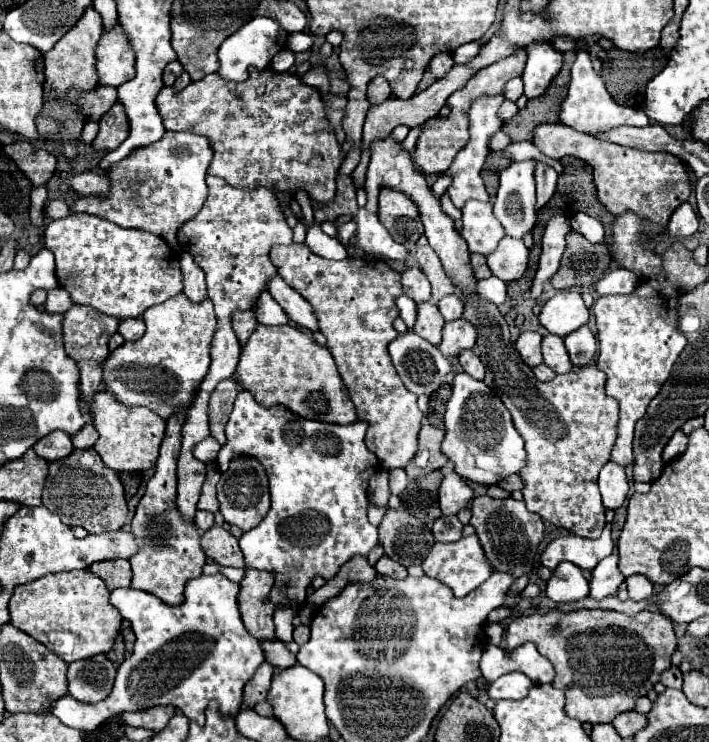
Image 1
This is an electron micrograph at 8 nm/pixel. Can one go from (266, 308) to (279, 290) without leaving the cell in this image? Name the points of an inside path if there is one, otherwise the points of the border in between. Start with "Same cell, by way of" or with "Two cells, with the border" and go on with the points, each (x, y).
Two cells, with the border (267, 291), (280, 304), (284, 312), (288, 314), (290, 322)

